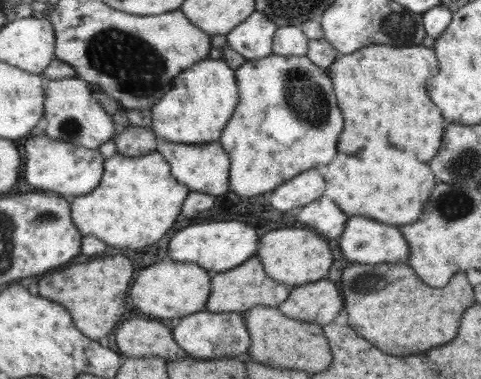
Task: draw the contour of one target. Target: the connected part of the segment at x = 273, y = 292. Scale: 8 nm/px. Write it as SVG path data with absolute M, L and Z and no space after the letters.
M257 255L233 269L214 274L212 279L209 299L205 306L205 310L211 313L237 312L243 314L256 305L277 308L289 297L291 290L288 285L281 285L281 282L271 279L265 273Z

